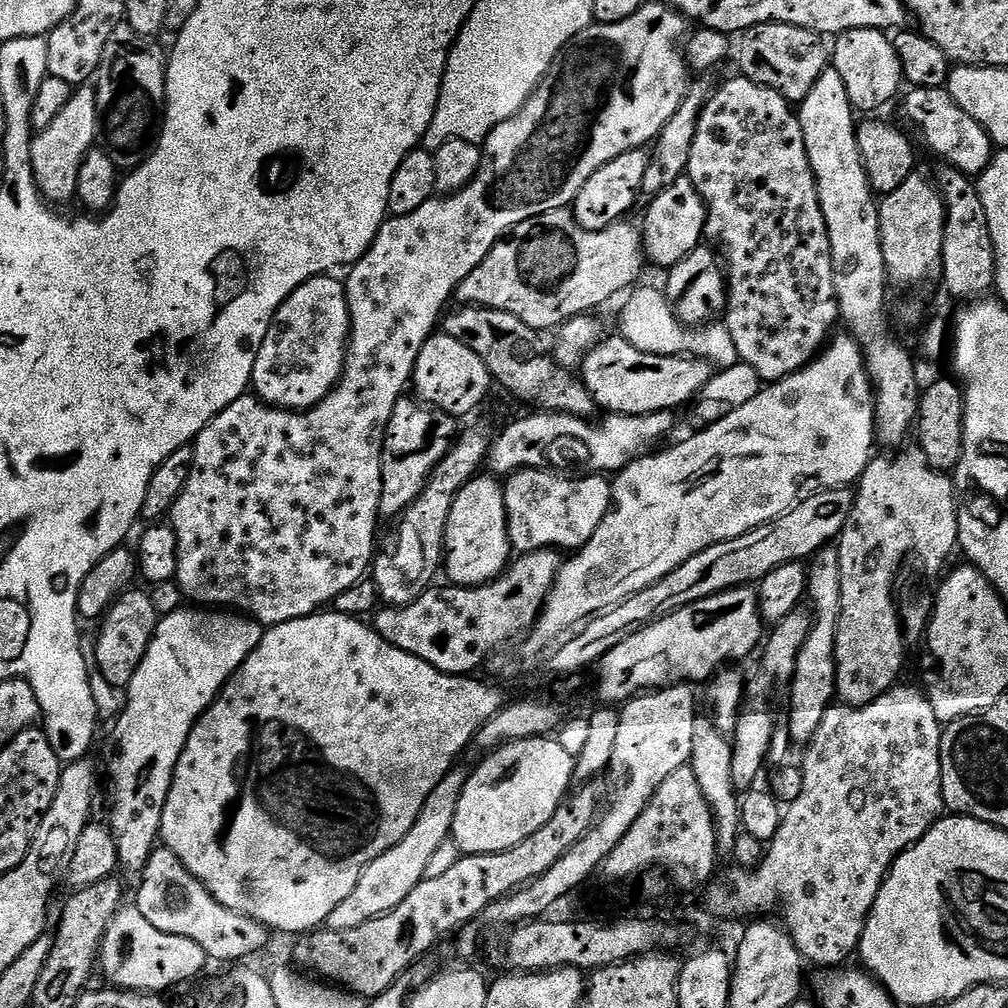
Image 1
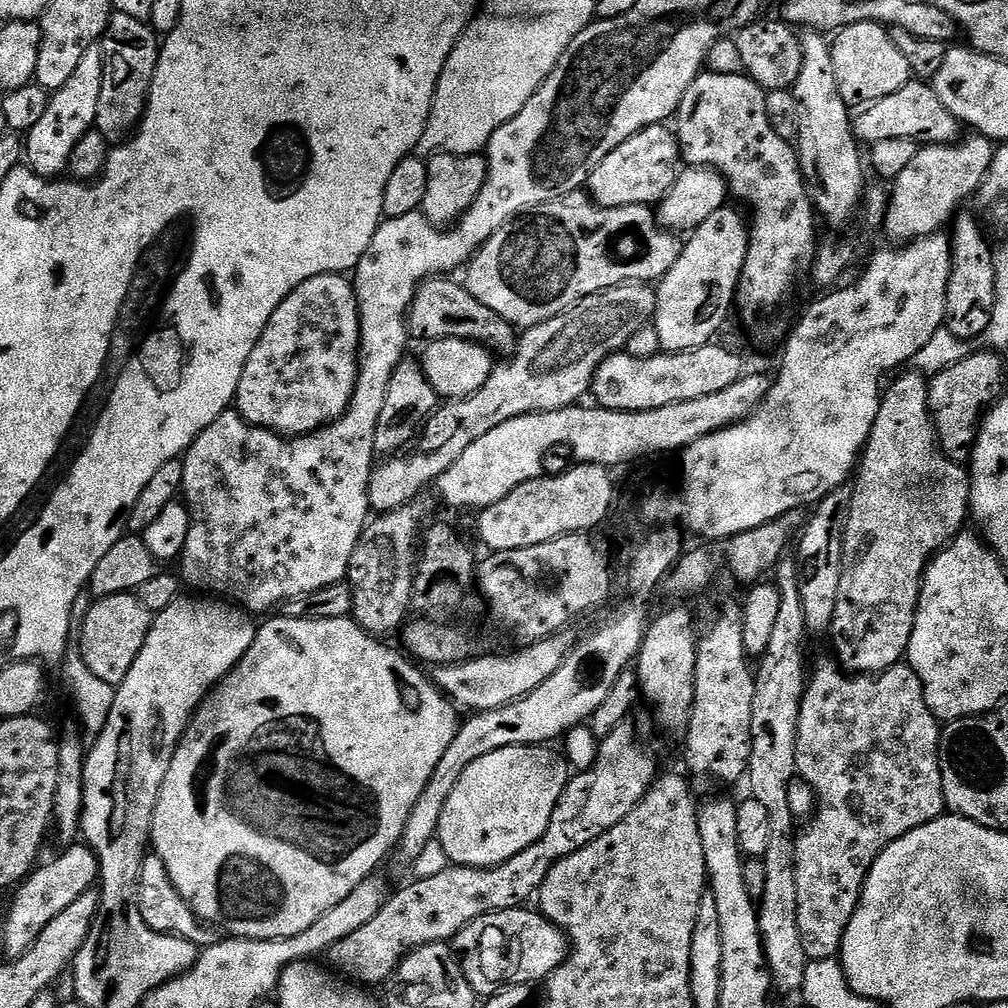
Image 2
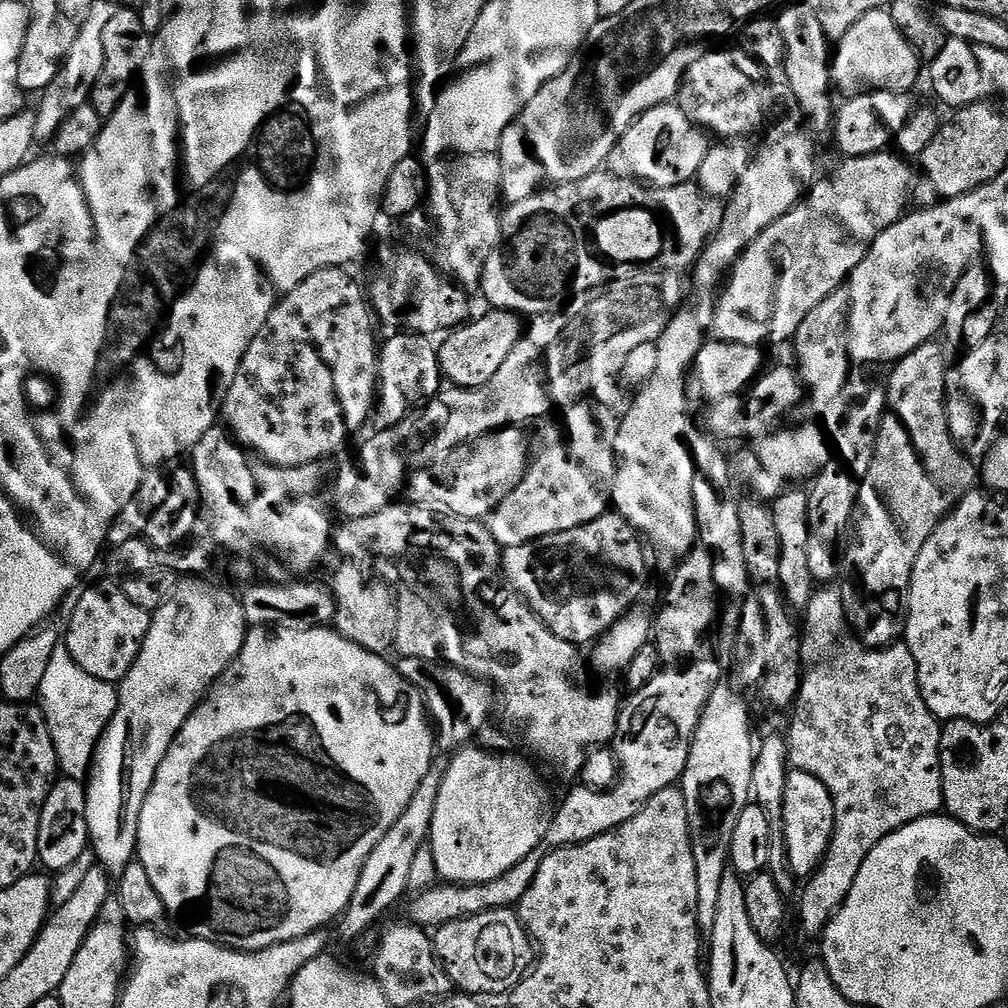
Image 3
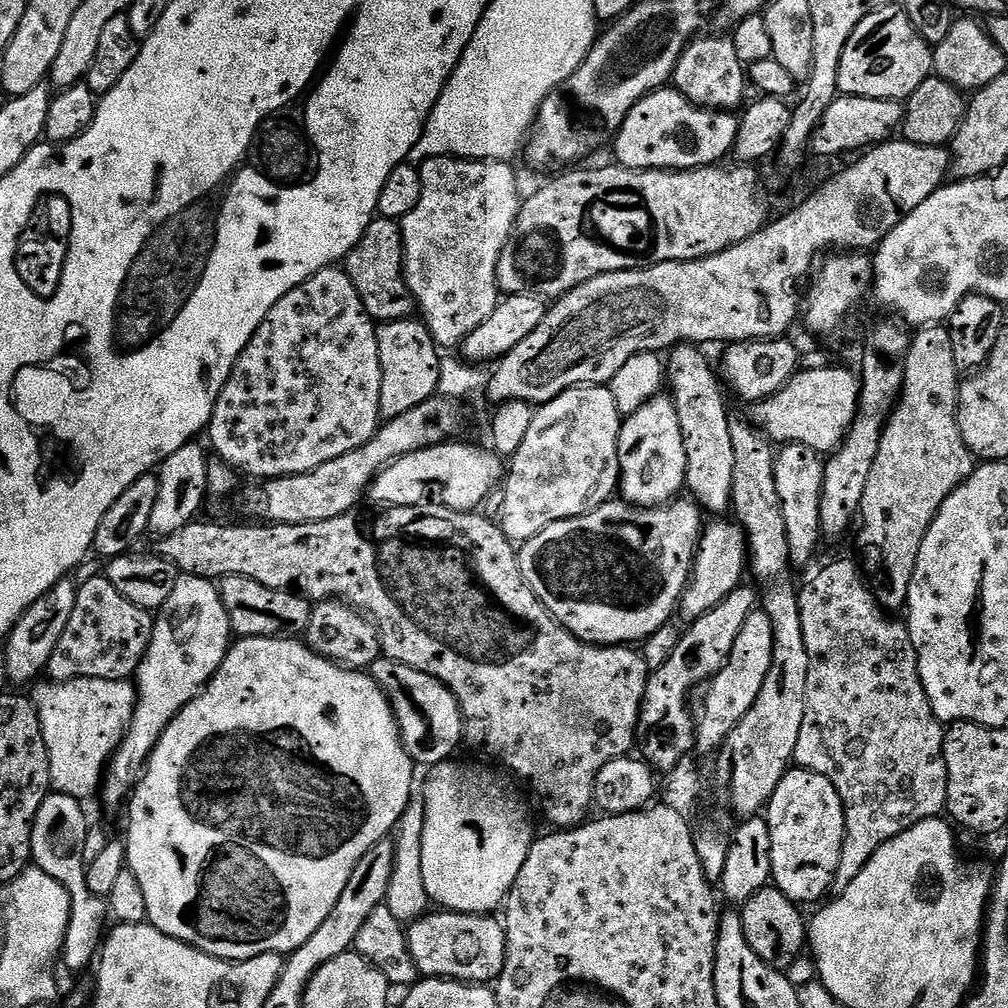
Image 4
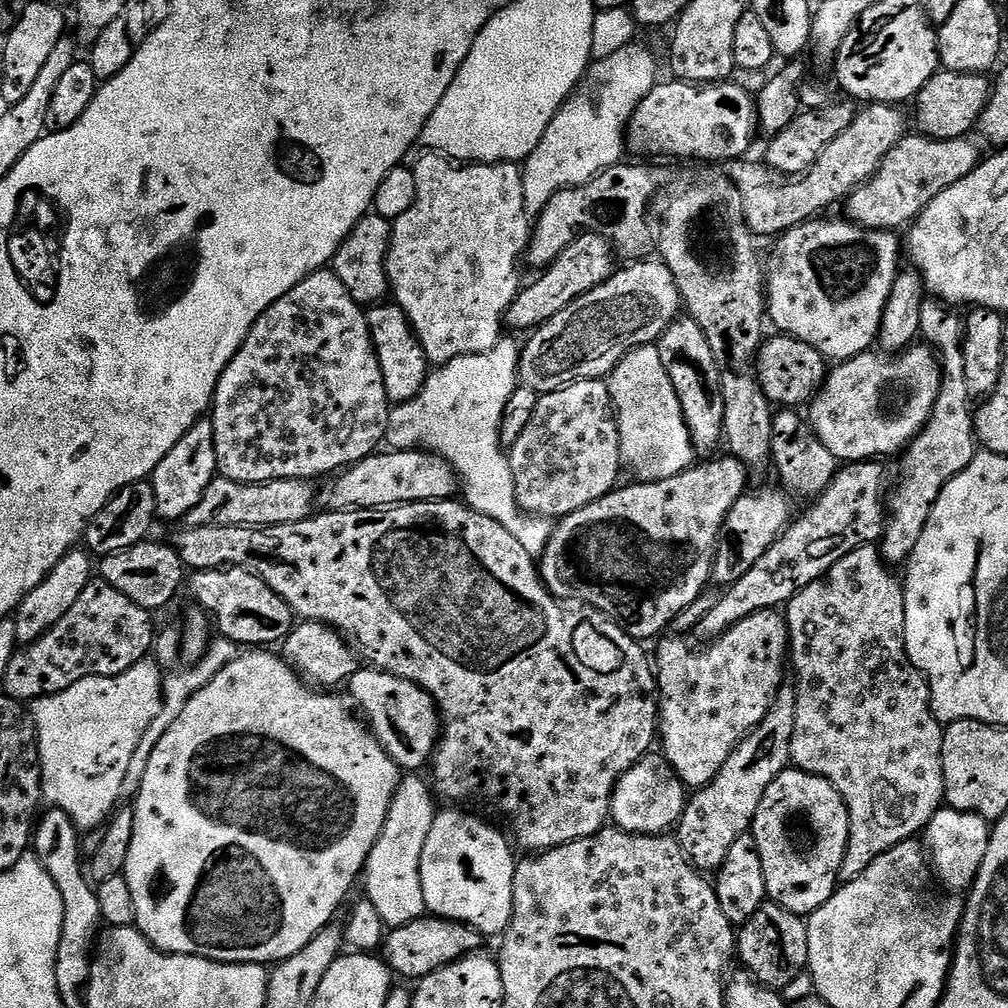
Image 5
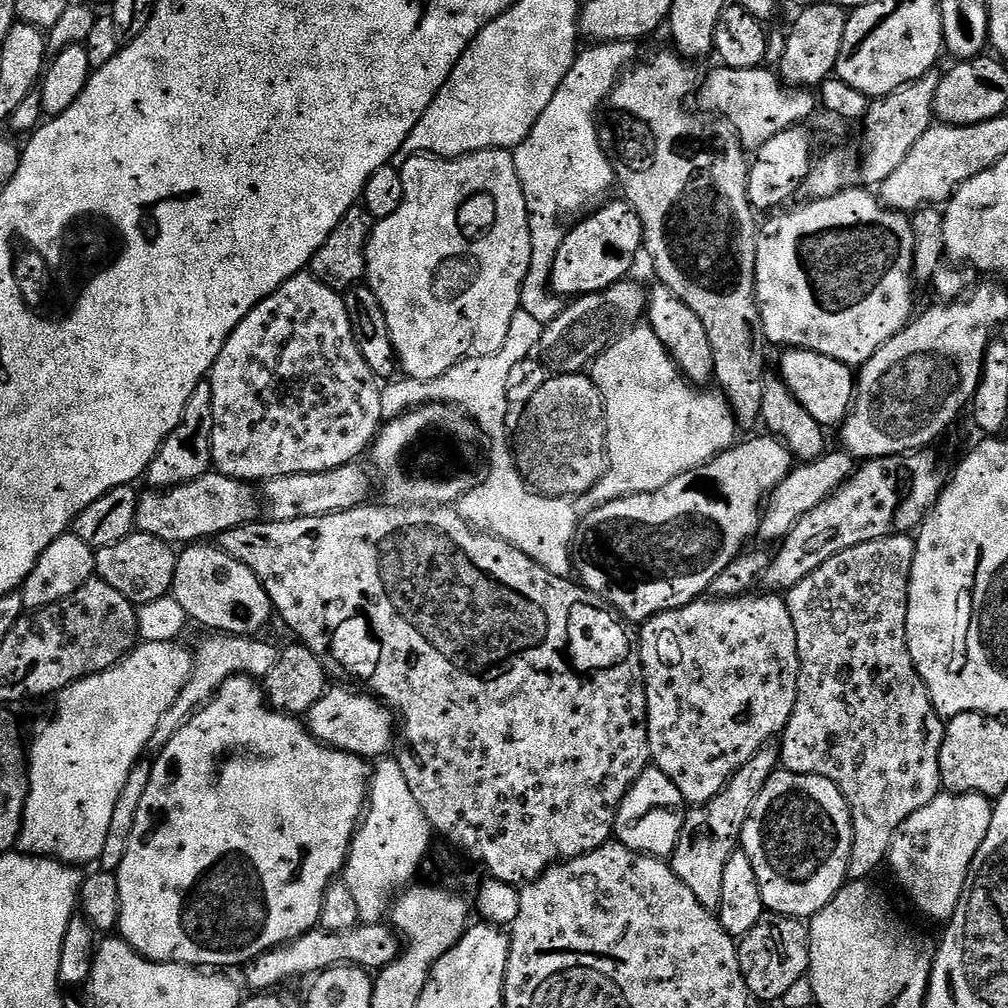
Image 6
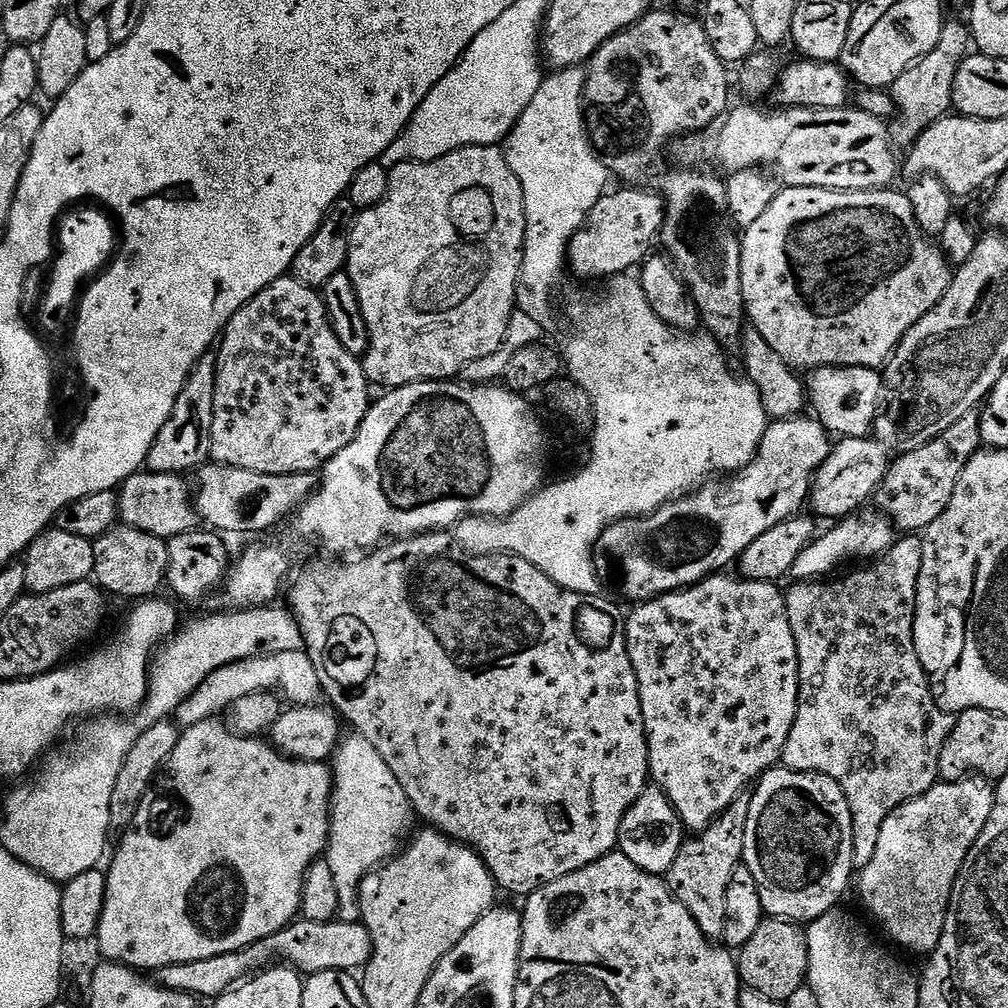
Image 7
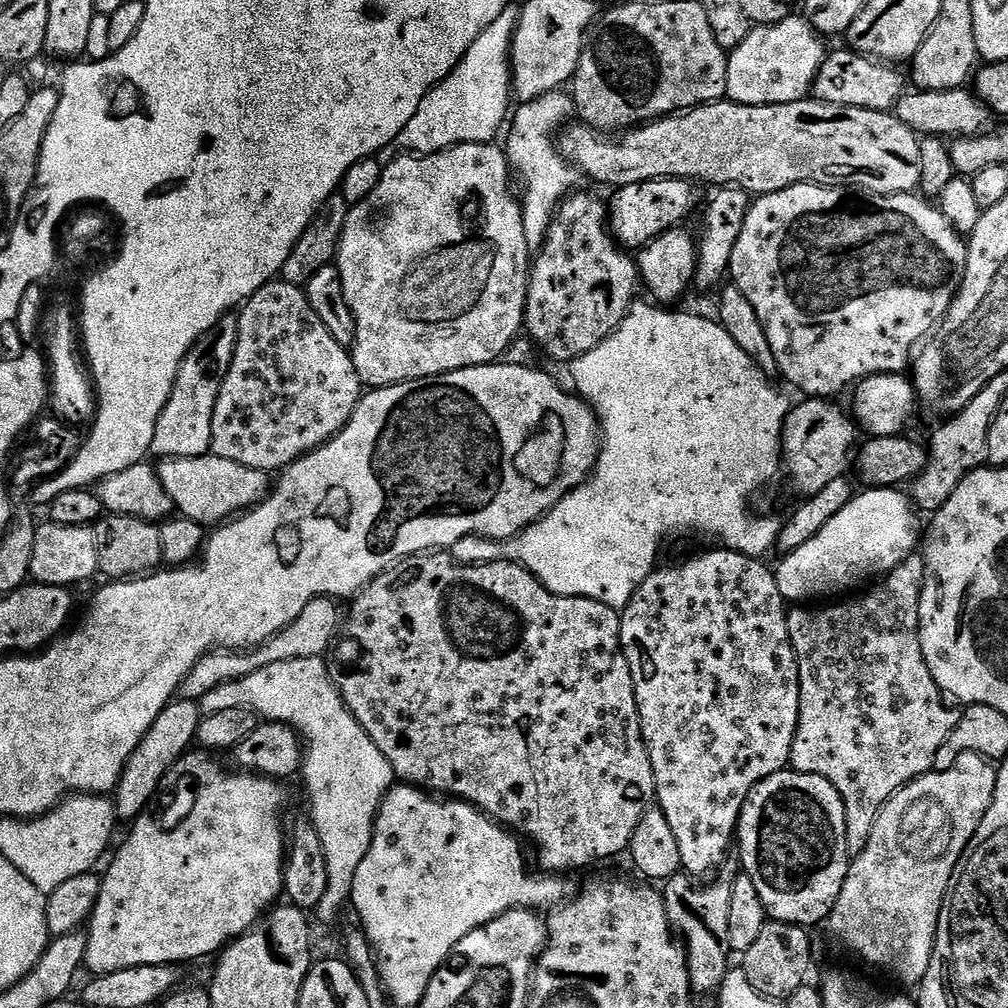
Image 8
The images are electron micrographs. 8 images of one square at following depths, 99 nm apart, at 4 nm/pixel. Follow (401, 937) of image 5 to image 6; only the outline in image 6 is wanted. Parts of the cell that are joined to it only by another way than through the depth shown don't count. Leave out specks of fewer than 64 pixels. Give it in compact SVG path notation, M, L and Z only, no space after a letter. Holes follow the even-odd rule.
M387 923L361 924L345 932L326 932L313 930L302 934L289 944L279 944L268 952L258 954L247 964L243 965L244 980L242 984L249 993L264 994L269 990L276 990L279 984L290 979L291 976L315 977L331 968L351 966L365 970L379 970L390 966L400 957L402 940Z

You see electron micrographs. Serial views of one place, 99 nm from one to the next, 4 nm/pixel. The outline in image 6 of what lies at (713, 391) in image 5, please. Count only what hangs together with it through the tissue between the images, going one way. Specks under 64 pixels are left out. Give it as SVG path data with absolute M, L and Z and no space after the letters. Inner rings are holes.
M659 282L653 283L648 292L648 307L646 309L646 324L658 334L658 342L666 346L672 355L672 361L680 368L680 373L697 386L708 386L714 380L714 353L710 351L710 337L702 326L702 321L674 290Z

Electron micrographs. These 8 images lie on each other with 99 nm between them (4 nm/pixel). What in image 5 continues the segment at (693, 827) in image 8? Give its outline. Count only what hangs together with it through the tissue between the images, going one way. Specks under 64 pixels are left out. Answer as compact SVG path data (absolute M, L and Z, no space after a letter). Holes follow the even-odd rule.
M765 610L763 612L755 612L750 614L750 618L742 618L742 622L738 622L730 630L726 630L721 636L715 637L711 641L709 648L704 648L700 653L691 652L683 635L669 635L669 640L661 639L660 645L656 648L656 656L654 652L654 671L656 674L656 687L658 689L658 744L662 749L662 755L668 760L670 766L676 771L678 778L684 784L685 789L695 790L704 788L718 774L718 770L722 770L722 766L726 762L726 758L730 756L734 749L744 741L755 730L762 718L766 718L766 714L770 710L770 706L776 697L776 691L780 685L785 683L784 664L790 660L790 641L788 638L788 622L787 619L779 611Z

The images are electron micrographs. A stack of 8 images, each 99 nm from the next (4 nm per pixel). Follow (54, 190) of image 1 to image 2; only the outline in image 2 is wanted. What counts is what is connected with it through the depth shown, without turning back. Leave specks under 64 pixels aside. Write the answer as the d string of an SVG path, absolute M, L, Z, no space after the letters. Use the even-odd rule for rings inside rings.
M99 47L86 50L82 62L74 69L74 74L66 78L66 86L51 93L46 106L46 114L26 133L26 164L37 176L60 178L67 173L70 154L78 146L82 134L93 131L98 114L98 94L102 94L102 74L104 73L104 53Z

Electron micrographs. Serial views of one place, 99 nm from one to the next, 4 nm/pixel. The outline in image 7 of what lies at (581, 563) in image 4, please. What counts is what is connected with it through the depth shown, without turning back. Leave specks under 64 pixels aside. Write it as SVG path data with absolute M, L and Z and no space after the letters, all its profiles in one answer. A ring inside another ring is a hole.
M801 414L791 416L788 420L772 420L756 456L741 472L705 482L699 488L677 496L648 516L615 520L596 543L594 559L597 569L607 579L609 576L616 580L621 594L631 602L653 600L665 596L667 592L691 588L708 576L723 573L727 564L735 565L739 561L740 555L746 546L750 546L750 542L754 542L754 538L766 534L766 530L778 526L778 522L786 522L803 509L800 508L803 504L805 507L809 503L812 479L832 452L833 443L833 437L811 415Z

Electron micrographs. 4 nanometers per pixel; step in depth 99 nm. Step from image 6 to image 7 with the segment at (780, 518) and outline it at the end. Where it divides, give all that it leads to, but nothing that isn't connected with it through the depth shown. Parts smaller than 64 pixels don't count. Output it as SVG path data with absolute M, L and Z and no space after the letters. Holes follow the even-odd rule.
M846 436L837 439L826 462L812 479L810 508L817 517L839 522L859 513L864 504L873 499L886 478L890 463L890 449L868 436ZM864 504L864 505L863 505ZM813 508L813 509L812 509Z

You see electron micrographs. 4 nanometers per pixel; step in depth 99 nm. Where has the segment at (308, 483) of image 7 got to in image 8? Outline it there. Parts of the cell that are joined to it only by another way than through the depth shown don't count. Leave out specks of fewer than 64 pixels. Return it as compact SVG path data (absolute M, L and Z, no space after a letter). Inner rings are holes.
M211 454L198 458L160 460L155 465L155 469L162 486L166 486L166 494L170 494L173 509L186 519L205 526L219 526L229 518L235 518L247 512L249 508L262 503L270 491L269 473L262 470L250 470L250 466L242 466L242 462L230 462L230 458L218 458Z

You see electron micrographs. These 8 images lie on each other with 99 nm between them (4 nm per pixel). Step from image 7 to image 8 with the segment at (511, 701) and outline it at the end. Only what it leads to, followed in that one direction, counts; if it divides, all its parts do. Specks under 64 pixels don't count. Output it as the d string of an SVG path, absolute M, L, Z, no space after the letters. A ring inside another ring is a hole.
M433 550L422 552L419 556L407 556L405 560L400 560L387 568L381 576L375 576L371 584L368 584L351 601L352 609L347 609L346 619L342 624L342 631L334 644L336 660L345 668L344 676L338 674L332 676L332 685L340 692L342 702L354 714L354 718L370 734L370 742L382 750L386 762L390 762L393 773L403 783L411 784L414 788L423 788L426 792L439 794L444 798L455 798L465 804L472 804L473 807L491 816L497 824L504 825L509 830L520 830L524 828L522 836L536 847L536 852L540 855L540 864L545 873L548 874L568 874L564 872L576 872L579 868L588 868L591 864L596 864L599 860L608 860L611 856L616 856L619 852L627 853L629 844L634 838L634 832L638 829L644 815L653 807L656 799L656 787L654 786L654 770L650 766L650 754L646 750L646 742L642 738L640 729L640 715L636 705L636 695L634 694L634 678L630 674L630 666L624 657L624 651L620 648L620 612L617 609L606 606L597 600L582 598L581 596L555 596L546 586L540 584L540 580L532 572L528 572L520 564L515 564L509 560L499 560L493 564L457 564L451 555L444 550Z

